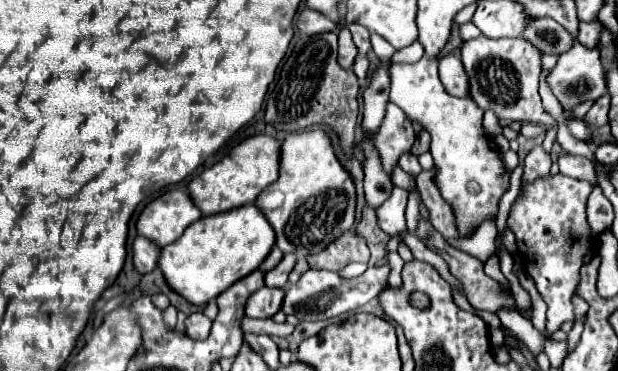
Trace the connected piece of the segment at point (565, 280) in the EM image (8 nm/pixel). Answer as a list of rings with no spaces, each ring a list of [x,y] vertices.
[[[544,175],[522,185],[522,193],[512,203],[508,227],[516,235],[518,251],[524,257],[524,269],[536,281],[536,289],[548,305],[546,331],[556,333],[564,321],[574,321],[570,297],[576,291],[582,257],[598,253],[596,241],[586,221],[586,201],[592,185],[566,175]]]

